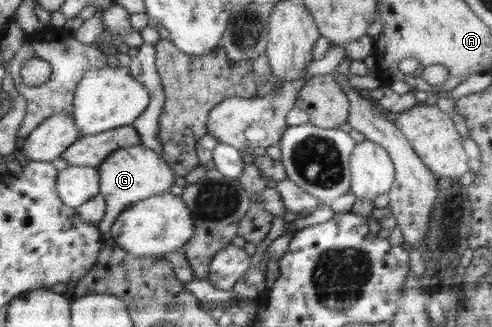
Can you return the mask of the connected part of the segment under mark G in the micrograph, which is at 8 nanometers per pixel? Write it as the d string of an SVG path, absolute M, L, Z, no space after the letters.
M134 145L116 149L107 156L101 165L98 165L100 180L99 194L103 195L106 202L106 213L101 222L96 225L103 237L107 237L117 217L129 209L131 205L139 203L161 193L169 193L175 184L174 173L170 165L144 145Z

